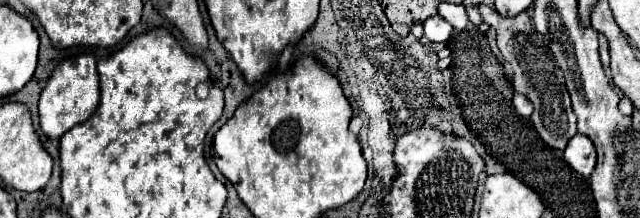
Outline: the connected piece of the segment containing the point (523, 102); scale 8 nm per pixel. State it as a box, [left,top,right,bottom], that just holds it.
[513,93,533,117]

